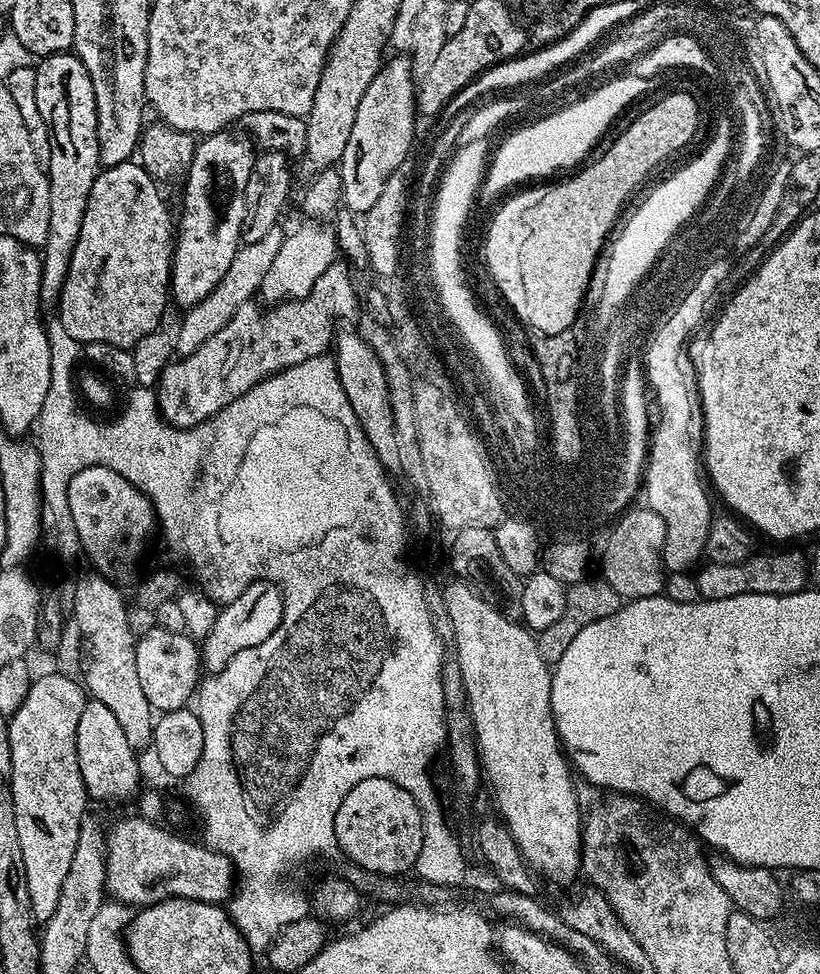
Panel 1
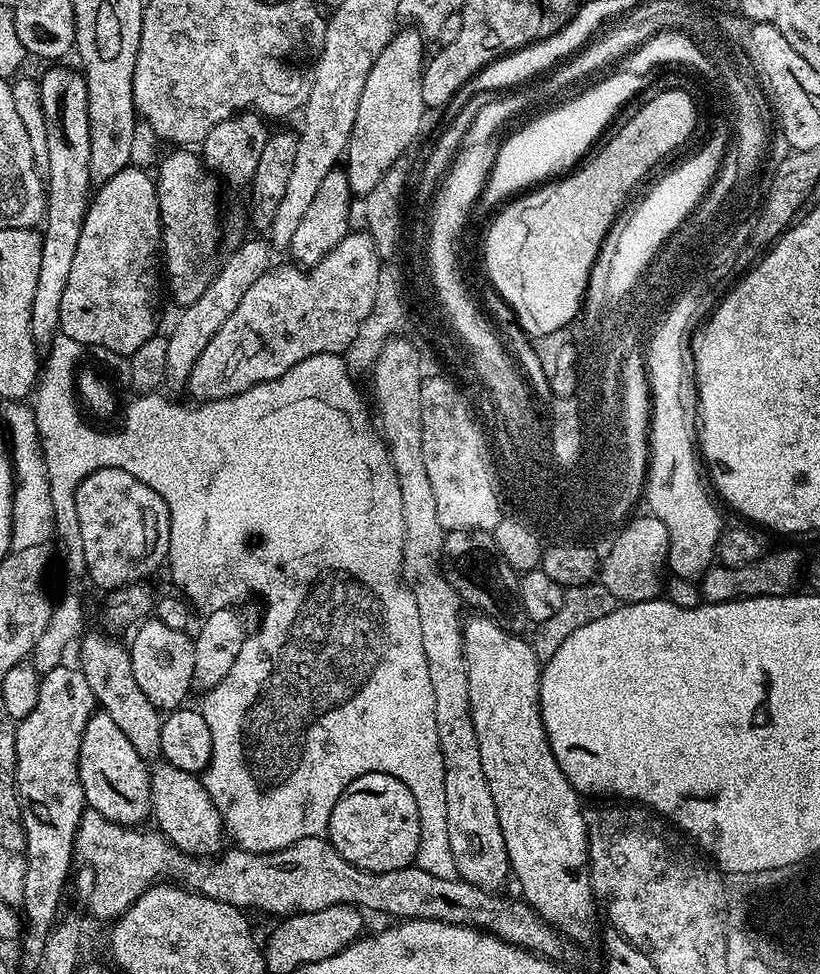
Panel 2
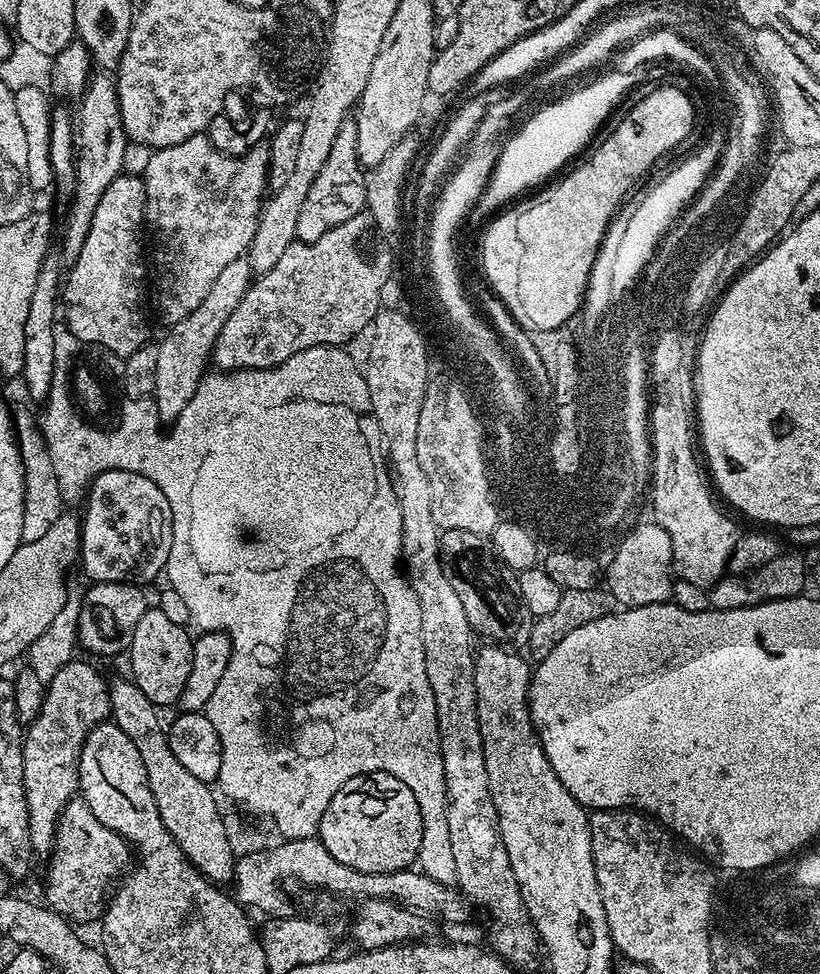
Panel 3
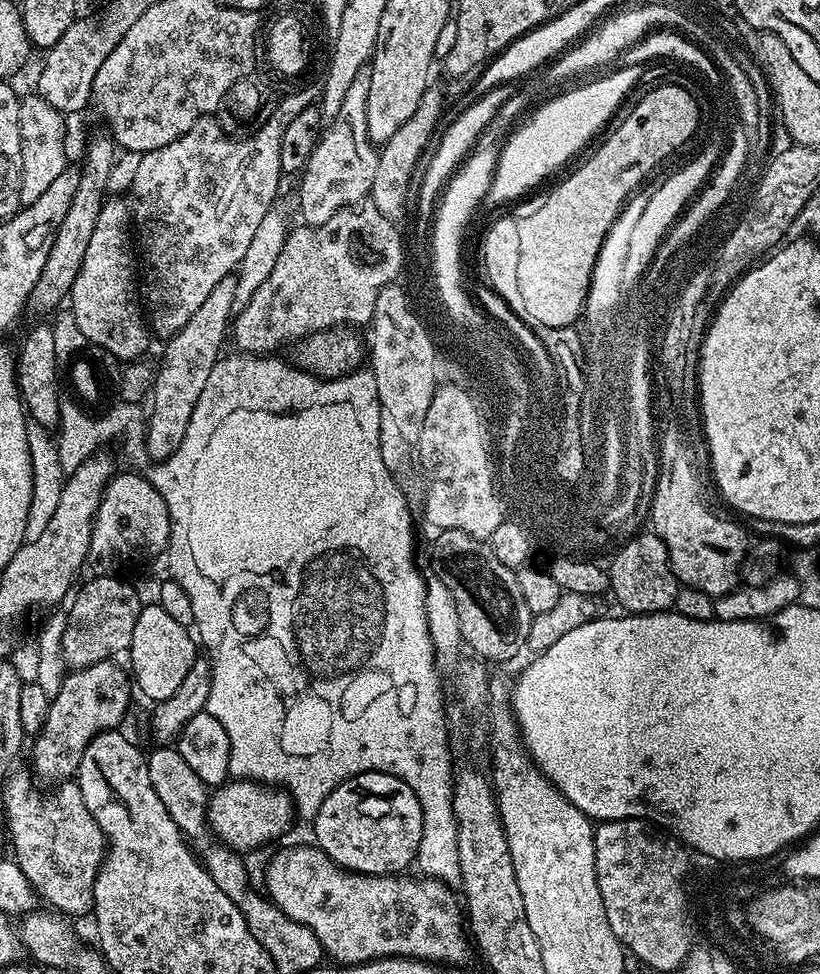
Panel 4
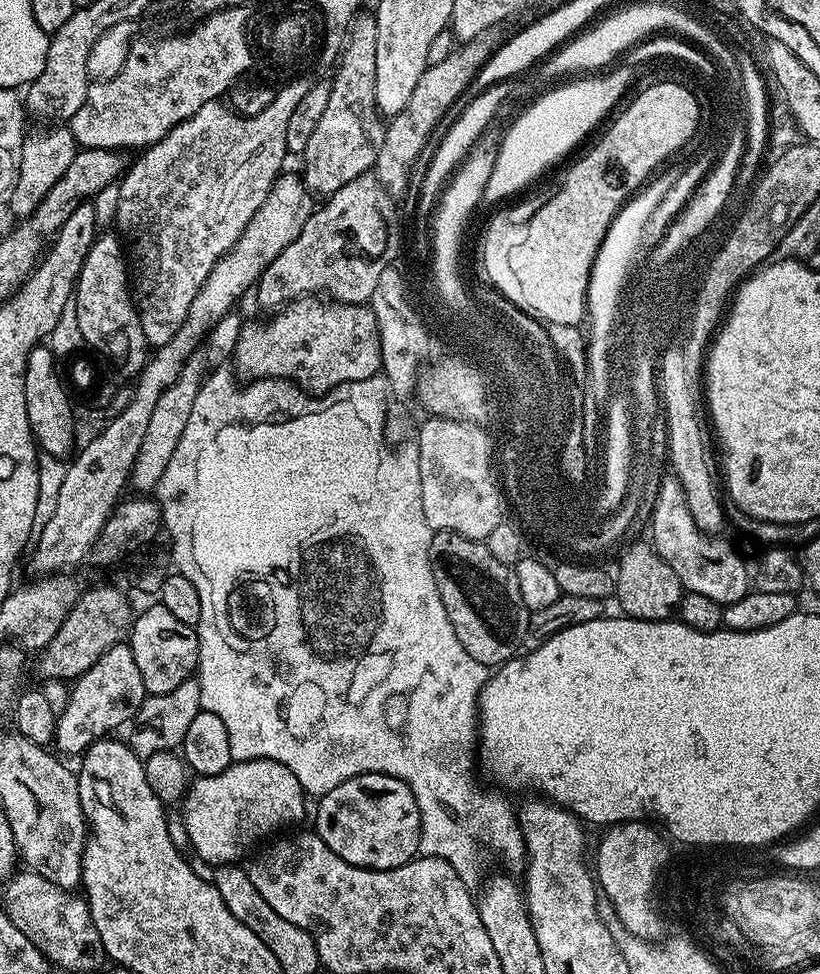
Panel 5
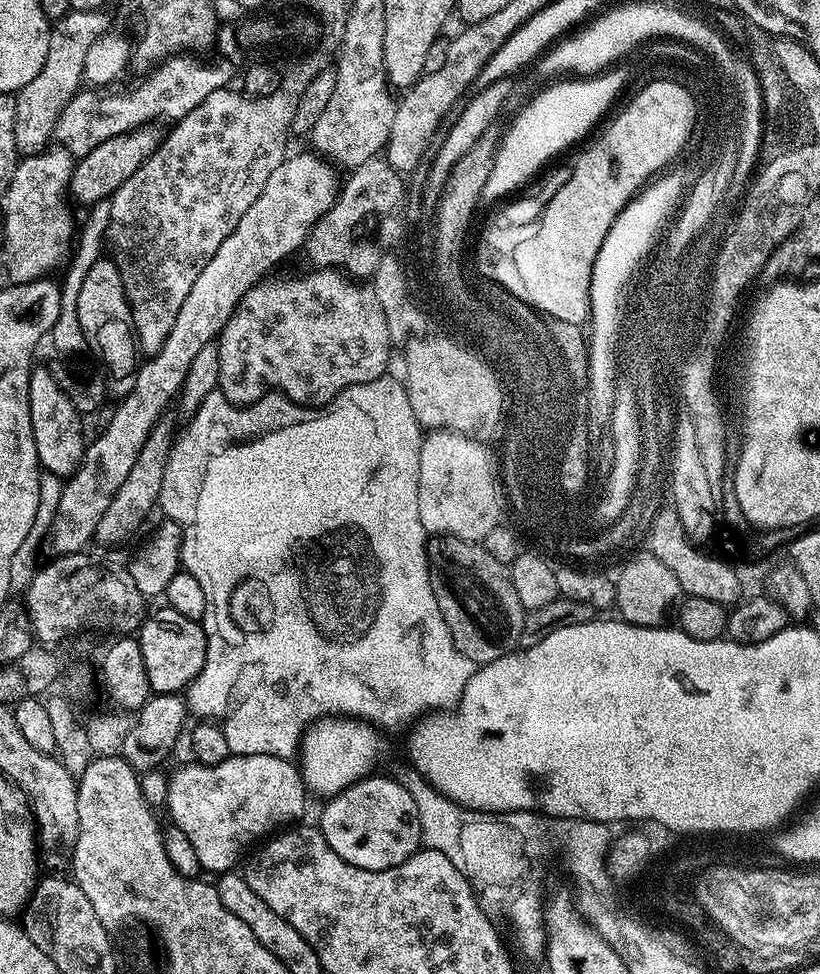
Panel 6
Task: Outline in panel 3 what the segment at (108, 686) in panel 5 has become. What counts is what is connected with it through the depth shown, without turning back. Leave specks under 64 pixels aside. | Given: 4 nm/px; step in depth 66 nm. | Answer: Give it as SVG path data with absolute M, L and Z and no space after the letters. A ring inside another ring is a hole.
M74 658L44 689L44 701L37 717L27 725L24 746L24 797L28 807L28 829L33 853L51 853L56 843L56 826L64 807L80 786L80 755L86 738L109 719L112 707L109 681L92 664Z

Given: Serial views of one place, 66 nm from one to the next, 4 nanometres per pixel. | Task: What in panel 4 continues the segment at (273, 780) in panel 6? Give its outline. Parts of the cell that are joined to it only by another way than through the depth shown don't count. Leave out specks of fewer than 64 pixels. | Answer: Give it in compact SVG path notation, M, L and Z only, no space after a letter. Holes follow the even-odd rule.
M229 779L208 797L208 827L226 848L247 854L276 840L294 820L294 805L285 789L255 780Z

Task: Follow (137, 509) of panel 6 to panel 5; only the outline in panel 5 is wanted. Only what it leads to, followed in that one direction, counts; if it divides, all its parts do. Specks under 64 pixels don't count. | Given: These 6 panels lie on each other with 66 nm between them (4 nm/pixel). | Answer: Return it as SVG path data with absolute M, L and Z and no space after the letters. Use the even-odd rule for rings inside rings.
M193 354L182 366L180 376L165 390L162 398L158 398L154 414L150 414L150 422L146 426L146 435L142 438L138 458L134 458L132 467L130 484L133 489L136 487L137 493L151 493L162 478L162 470L166 470L170 458L174 458L174 450L178 450L178 438L182 438L182 430L186 430L186 422L190 422L190 409L198 398L198 390L204 383L205 375L206 361L203 355Z

